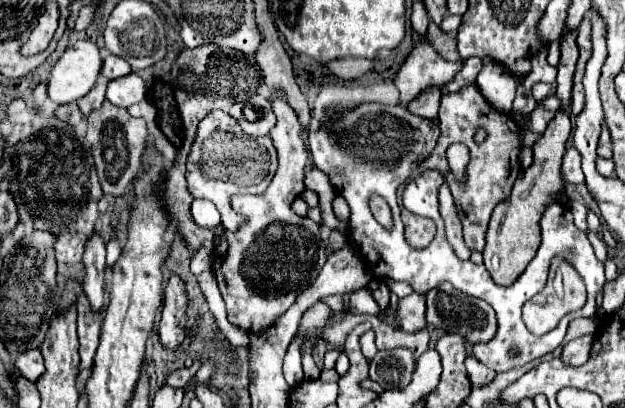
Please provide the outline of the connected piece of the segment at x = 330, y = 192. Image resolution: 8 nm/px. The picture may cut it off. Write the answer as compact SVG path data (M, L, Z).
M317 168L311 169L306 174L304 183L307 189L315 191L321 199L321 211L323 211L323 225L329 229L339 229L345 237L349 237L351 225L349 221L339 221L333 215L332 201L337 195L336 190L331 186L328 176Z

